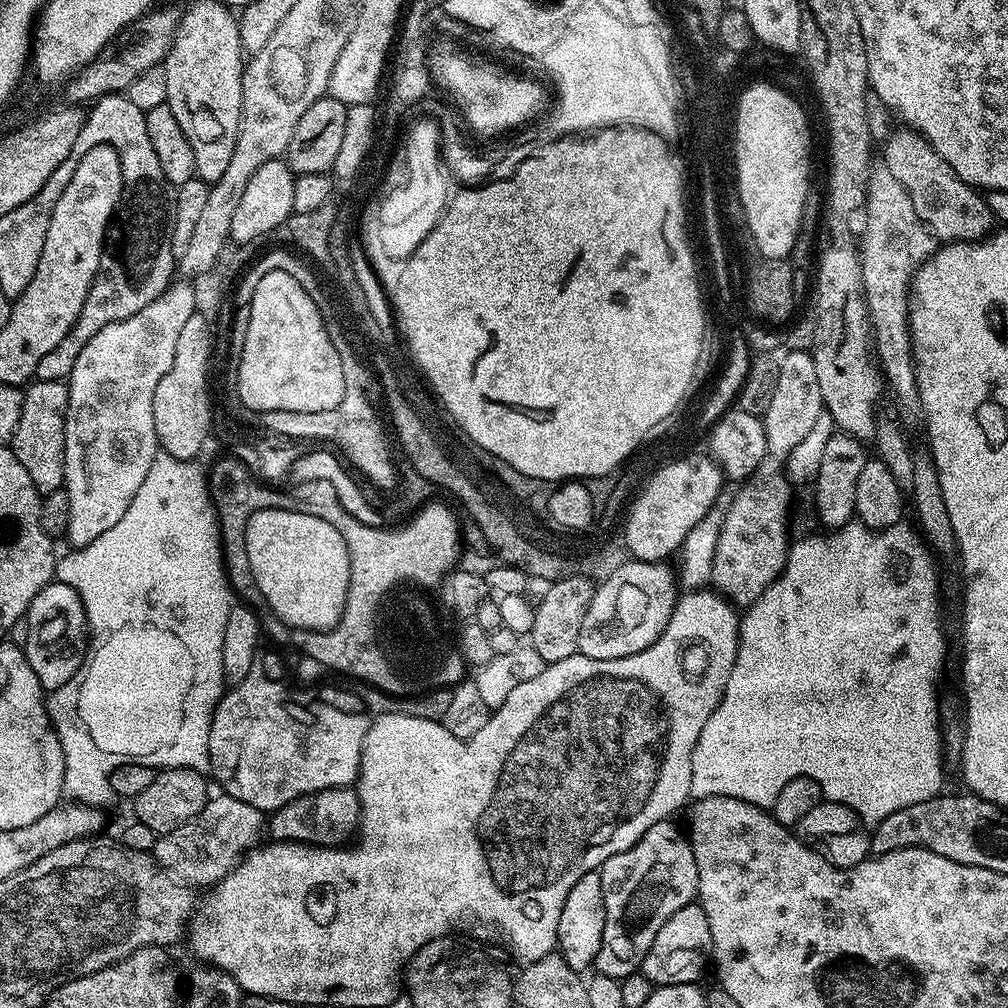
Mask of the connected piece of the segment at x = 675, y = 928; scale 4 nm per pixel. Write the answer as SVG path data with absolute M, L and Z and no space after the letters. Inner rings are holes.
M693 902L682 906L682 910L678 910L678 914L670 914L670 918L666 918L662 930L658 930L658 935L654 938L654 946L650 946L650 950L646 954L642 971L644 977L653 984L653 986L663 986L666 984L695 984L701 978L704 972L704 960L712 955L712 939L710 938L710 922L706 922L706 910L702 910L699 903Z

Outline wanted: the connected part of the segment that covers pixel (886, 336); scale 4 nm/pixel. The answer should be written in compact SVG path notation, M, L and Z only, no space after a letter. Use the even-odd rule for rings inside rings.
M876 168L868 181L865 193L865 211L862 218L864 236L860 236L860 269L862 270L864 297L868 306L869 325L873 330L874 352L885 383L896 398L901 416L906 420L919 417L920 395L917 390L915 360L912 357L912 342L908 330L908 309L910 307L910 285L915 271L936 252L938 241L918 218L914 204L905 188L890 174L888 169Z

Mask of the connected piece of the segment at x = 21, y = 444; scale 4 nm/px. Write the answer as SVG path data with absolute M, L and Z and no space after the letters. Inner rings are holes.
M36 378L23 389L23 394L22 418L10 441L12 453L18 462L22 462L26 474L30 474L30 482L34 482L37 493L59 492L64 487L64 411L68 405L68 385L63 380L42 381Z

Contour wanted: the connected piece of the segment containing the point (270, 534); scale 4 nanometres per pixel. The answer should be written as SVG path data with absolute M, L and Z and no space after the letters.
M289 508L262 510L258 514L254 514L246 526L246 554L250 558L250 570L254 574L254 582L258 582L258 590L262 590L270 610L283 624L287 624L289 628L301 632L327 632L329 628L333 628L340 621L344 613L344 603L348 597L350 558L342 534L338 534L338 530L334 530L334 526L330 526L330 522L322 522L322 518L314 518L310 514L291 512Z

